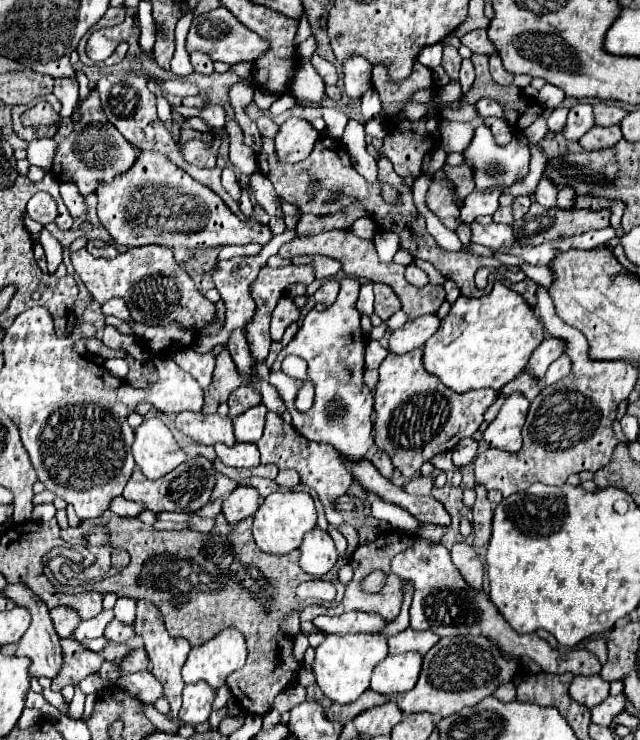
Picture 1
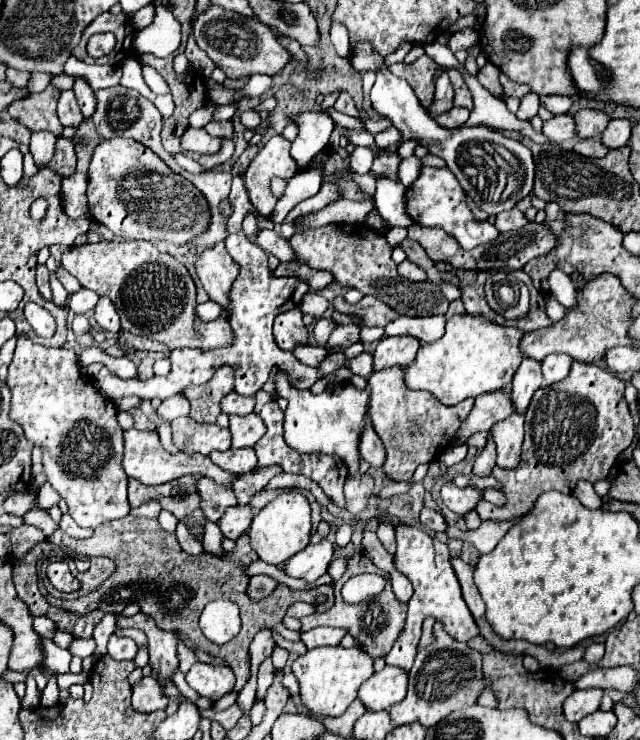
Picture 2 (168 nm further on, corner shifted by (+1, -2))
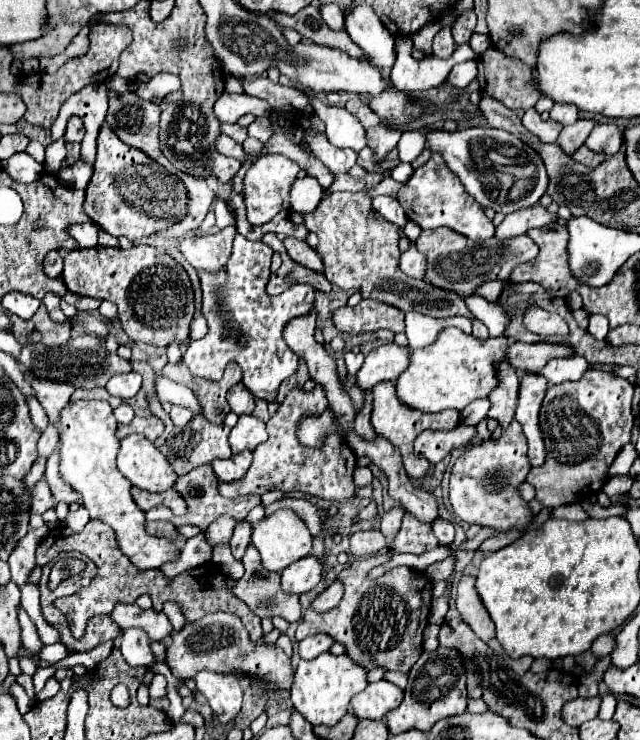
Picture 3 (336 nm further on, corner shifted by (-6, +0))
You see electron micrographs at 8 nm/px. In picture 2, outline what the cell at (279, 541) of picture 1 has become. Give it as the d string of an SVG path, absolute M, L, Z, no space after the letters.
M288 491L270 501L260 513L254 515L254 521L248 529L252 539L252 549L266 563L278 565L288 561L292 555L302 551L310 541L310 503L302 493Z

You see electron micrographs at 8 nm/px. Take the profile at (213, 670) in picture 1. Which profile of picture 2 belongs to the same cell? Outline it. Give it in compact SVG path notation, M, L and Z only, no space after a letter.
M196 661L186 673L186 681L192 689L196 689L202 697L220 699L230 693L234 687L234 671L228 665L208 665Z

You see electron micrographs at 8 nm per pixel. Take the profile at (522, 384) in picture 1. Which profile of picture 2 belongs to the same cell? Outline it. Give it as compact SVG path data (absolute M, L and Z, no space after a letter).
M500 389L500 391L492 391L490 395L480 395L466 423L462 423L456 435L456 443L464 443L476 431L490 431L490 427L496 421L506 419L512 413L514 413L514 403L510 393L504 393Z

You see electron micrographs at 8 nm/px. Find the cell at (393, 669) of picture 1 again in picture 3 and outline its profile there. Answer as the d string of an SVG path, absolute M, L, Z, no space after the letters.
M389 681L369 683L361 693L357 693L351 701L353 715L361 719L383 719L385 713L399 707L403 701L403 691Z

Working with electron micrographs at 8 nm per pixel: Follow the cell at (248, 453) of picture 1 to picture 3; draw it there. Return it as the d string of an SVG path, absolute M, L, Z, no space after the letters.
M243 451L239 455L233 455L231 459L225 459L225 461L217 459L217 461L213 461L211 467L219 481L229 483L229 481L241 479L247 473L249 465L251 465L251 451Z

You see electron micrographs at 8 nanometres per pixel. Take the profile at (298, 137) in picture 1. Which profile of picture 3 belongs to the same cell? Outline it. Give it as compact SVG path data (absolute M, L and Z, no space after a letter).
M263 155L259 157L243 177L243 201L247 207L247 219L253 225L269 223L281 209L289 209L289 191L295 181L299 165L285 155Z

